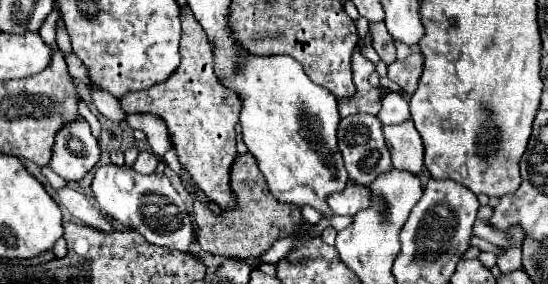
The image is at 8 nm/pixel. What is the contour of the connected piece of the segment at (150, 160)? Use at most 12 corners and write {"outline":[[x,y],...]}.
{"outline":[[140,152],[132,170],[152,174],[158,158],[152,152]]}

